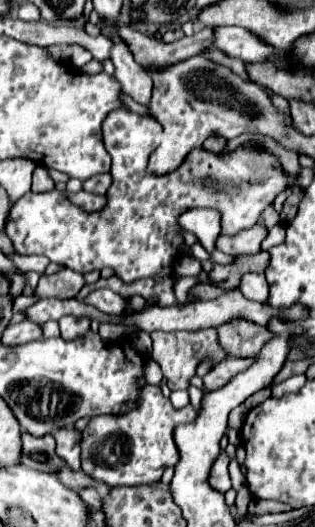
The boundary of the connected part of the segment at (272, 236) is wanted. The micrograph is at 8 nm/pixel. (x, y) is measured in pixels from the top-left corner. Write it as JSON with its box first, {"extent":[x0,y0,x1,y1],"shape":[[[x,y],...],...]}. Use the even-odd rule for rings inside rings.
{"extent":[263,225,285,251],"shape":[[[275,225],[273,229],[269,229],[267,239],[263,241],[263,251],[269,251],[273,245],[279,245],[281,241],[285,241],[285,225]]]}

